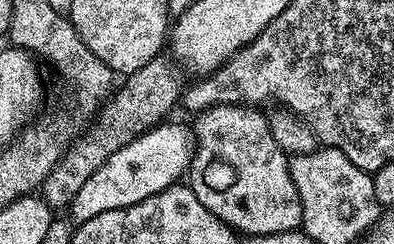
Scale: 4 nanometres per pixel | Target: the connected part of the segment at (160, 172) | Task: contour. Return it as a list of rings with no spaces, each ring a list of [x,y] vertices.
[[[163,121],[149,131],[138,135],[128,145],[124,145],[88,181],[76,197],[72,197],[68,208],[68,219],[77,225],[84,221],[92,221],[92,217],[100,217],[100,213],[108,213],[108,209],[124,209],[128,205],[136,205],[144,201],[144,197],[152,197],[164,189],[175,186],[178,179],[187,174],[192,158],[192,135],[189,130],[177,127],[171,121]]]

